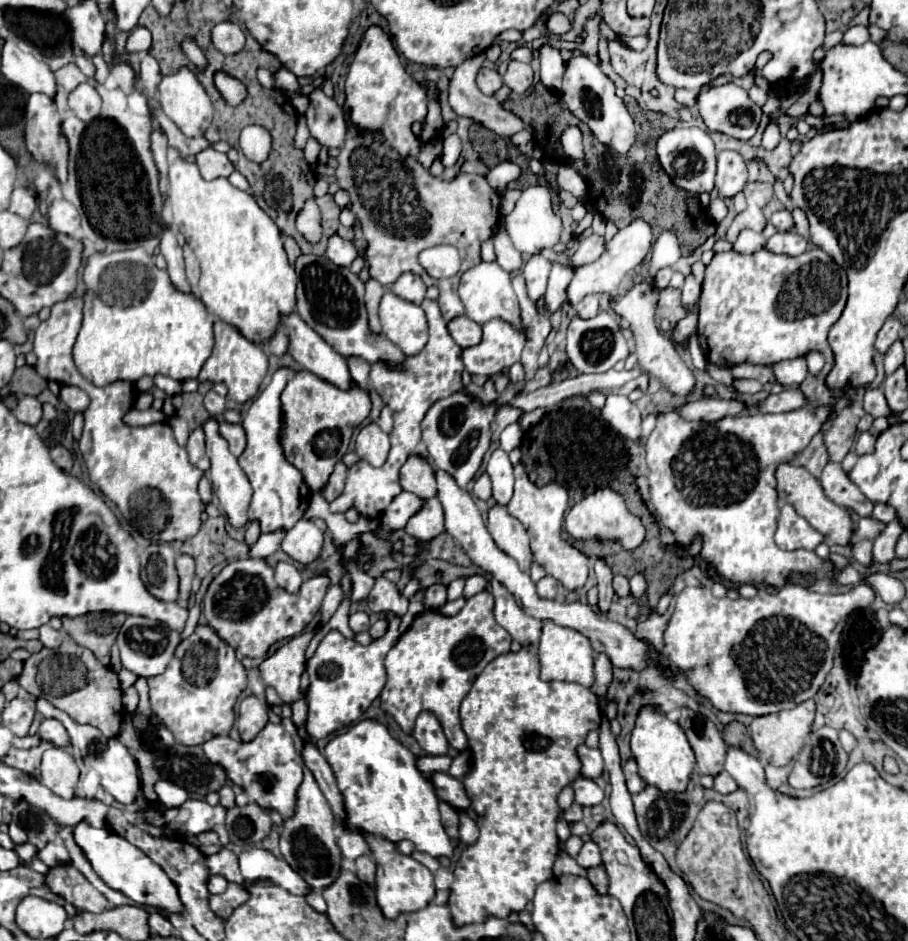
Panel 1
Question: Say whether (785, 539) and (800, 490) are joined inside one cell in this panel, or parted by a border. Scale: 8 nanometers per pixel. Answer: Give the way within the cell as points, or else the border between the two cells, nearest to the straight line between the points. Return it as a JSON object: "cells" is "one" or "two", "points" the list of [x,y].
{"cells":"two","points":[[780,504],[792,504],[800,516],[806,518],[820,534],[824,535],[825,541]]}

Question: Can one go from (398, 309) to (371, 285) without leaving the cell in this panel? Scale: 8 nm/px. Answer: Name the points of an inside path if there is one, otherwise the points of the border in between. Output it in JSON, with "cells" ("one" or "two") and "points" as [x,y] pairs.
{"cells":"two","points":[[382,333],[382,327],[378,316],[378,308],[382,296],[385,294],[386,288]]}

